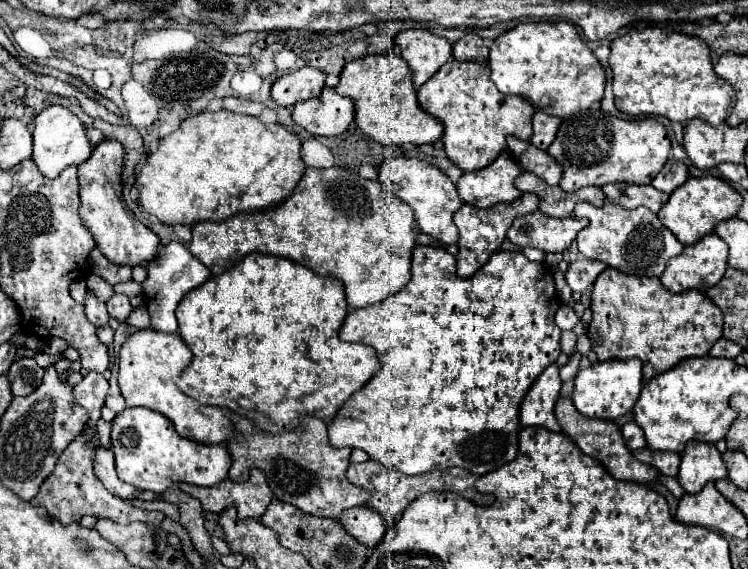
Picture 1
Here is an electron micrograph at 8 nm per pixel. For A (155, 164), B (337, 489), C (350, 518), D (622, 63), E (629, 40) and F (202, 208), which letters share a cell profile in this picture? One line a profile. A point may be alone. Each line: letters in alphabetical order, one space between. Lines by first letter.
A F
B
C
D E

